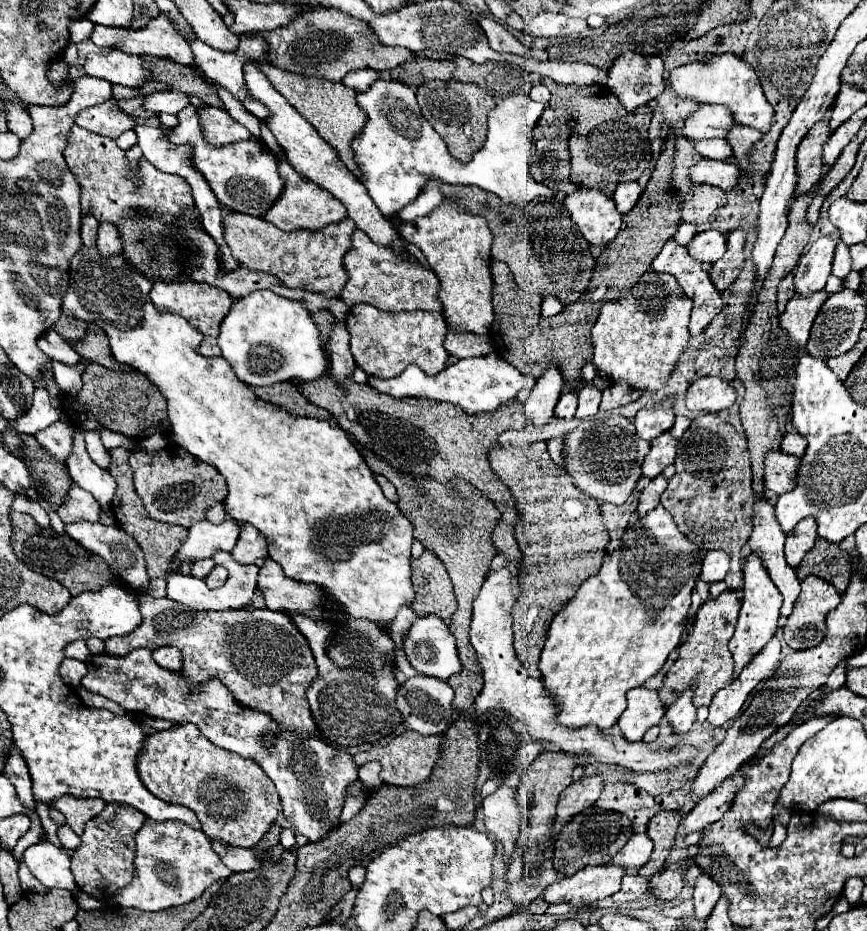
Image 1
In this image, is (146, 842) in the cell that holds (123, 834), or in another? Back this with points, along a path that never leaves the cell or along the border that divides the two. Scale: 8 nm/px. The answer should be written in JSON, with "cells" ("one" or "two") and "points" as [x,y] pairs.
{"cells":"two","points":[[112,900],[114,895],[133,879],[134,859],[136,856],[135,838],[148,819]]}

